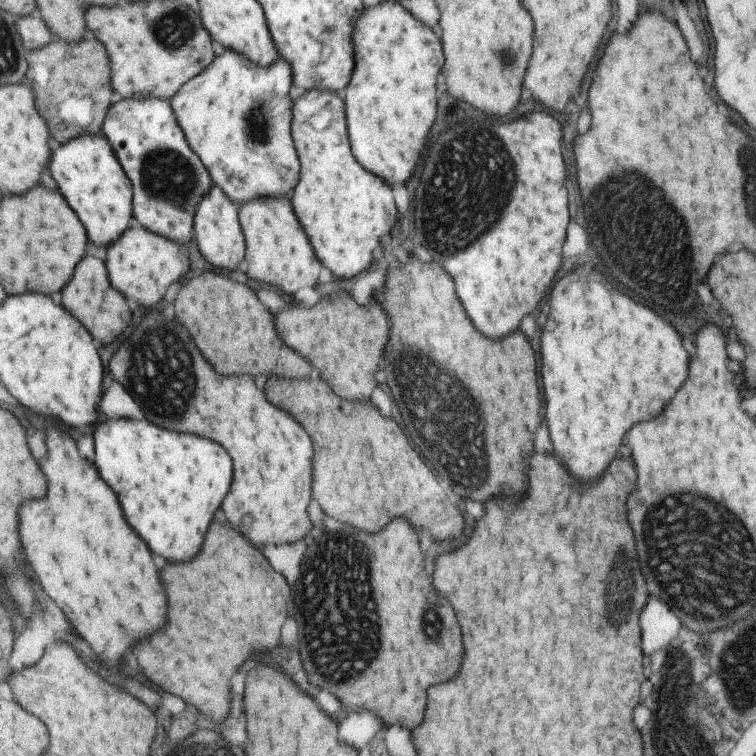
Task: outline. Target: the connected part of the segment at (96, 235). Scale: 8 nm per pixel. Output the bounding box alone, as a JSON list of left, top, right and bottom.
[50,134,135,247]

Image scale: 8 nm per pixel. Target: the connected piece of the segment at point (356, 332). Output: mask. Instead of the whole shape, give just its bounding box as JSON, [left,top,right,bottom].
[276,296,388,402]

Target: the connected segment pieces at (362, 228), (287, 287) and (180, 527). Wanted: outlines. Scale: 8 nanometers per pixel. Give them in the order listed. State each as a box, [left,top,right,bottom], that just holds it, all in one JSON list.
[[292,89,398,280],[240,199,320,296],[96,420,232,562]]

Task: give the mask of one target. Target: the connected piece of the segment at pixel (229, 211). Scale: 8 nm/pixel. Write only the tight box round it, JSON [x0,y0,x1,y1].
[195,184,244,270]

